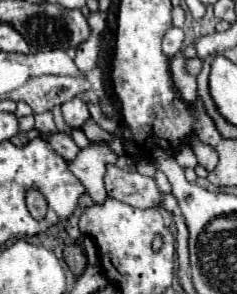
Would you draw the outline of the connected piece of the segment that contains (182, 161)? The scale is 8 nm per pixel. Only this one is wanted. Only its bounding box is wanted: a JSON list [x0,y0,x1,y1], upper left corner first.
[175,147,197,167]

